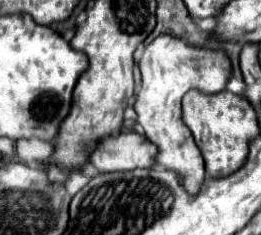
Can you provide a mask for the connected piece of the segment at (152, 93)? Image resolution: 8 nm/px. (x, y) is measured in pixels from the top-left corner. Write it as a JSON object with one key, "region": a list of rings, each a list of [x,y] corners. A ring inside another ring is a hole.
{"region":[[[163,35],[151,41],[139,61],[141,67],[141,91],[137,93],[135,111],[137,123],[143,127],[145,137],[159,147],[157,165],[163,169],[171,169],[181,175],[183,185],[189,193],[197,193],[205,179],[205,163],[203,157],[191,137],[191,131],[183,123],[181,117],[181,99],[189,89],[199,91],[223,91],[231,77],[231,59],[223,49],[203,49],[191,47],[179,37]]]}

